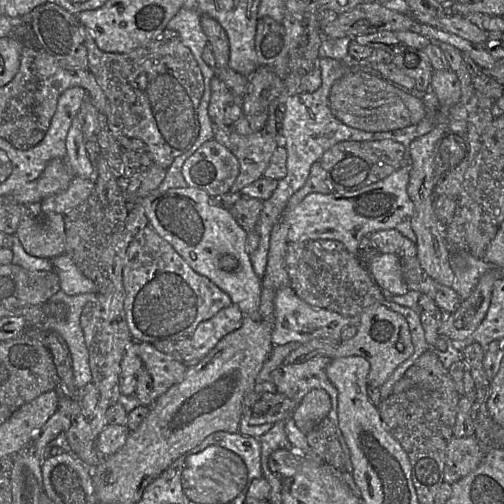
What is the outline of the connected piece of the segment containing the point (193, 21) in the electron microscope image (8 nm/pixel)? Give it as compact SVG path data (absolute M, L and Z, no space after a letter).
M183 7L170 20L167 29L178 33L182 43L191 50L197 63L204 61L202 54L209 43L202 29L201 14L198 10Z

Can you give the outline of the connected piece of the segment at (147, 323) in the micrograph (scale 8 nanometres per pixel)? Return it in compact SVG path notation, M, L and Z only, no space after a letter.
M151 226L129 244L123 268L124 311L132 339L154 344L188 338L198 325L232 305L230 296L195 272Z

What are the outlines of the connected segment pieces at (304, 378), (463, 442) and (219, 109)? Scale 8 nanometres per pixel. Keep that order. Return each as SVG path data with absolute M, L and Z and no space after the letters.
M288 343L282 346L274 346L273 351L256 378L256 384L261 384L263 382L274 383L277 388L277 392L291 399L295 404L297 404L297 406L299 406L305 395L310 391L314 389L324 390L331 399L331 411L329 412L328 418L332 419L332 423L335 427L338 427L338 391L326 375L326 367L330 363L331 359L327 356L318 356L304 363L283 365L285 358L301 345L302 344L299 343Z
M474 435L453 437L446 447L444 482L452 485L473 472L484 456Z
M217 75L212 78L210 87L209 115L212 122L216 126L233 127L244 115L244 98L232 93Z

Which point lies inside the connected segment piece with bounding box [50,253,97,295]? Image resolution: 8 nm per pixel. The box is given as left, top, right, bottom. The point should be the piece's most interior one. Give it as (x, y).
(72, 281)

